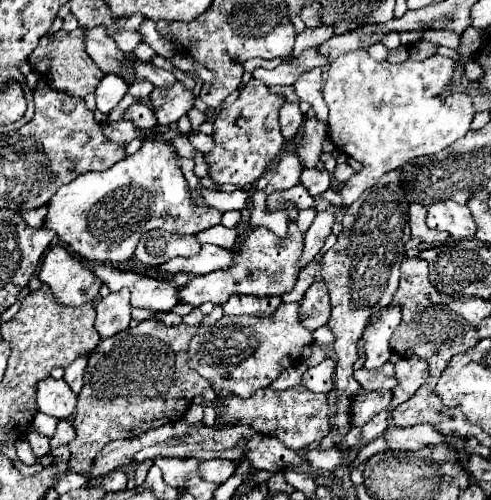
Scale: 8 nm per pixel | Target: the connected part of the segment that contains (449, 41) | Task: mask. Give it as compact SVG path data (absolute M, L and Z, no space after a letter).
M423 31L423 39L429 43L435 43L435 45L451 47L451 49L459 47L459 35L449 33L449 31Z

